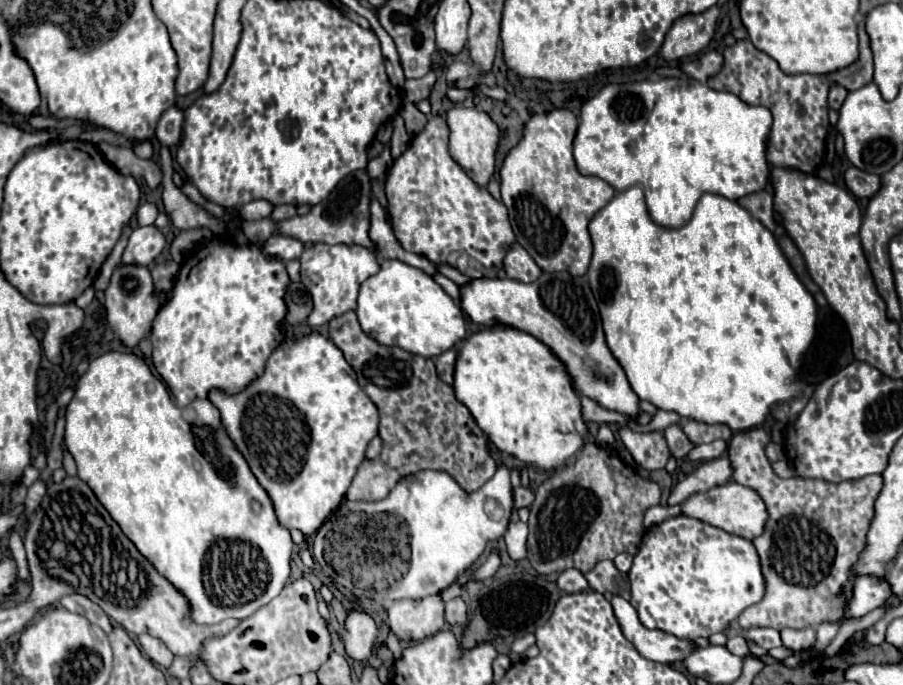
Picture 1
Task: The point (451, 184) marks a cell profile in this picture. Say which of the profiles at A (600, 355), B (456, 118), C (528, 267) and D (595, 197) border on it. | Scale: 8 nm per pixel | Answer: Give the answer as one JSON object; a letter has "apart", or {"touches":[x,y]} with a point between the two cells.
{"A":{"touches":[484,277]},"B":{"touches":[456,160]},"C":{"touches":[505,255]},"D":{"touches":[508,219]}}

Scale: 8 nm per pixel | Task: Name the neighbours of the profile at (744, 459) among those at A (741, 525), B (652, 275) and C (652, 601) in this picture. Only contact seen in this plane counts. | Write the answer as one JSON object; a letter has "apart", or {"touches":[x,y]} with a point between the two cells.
{"A":{"touches":[760,498]},"B":{"touches":[749,428]},"C":{"touches":[764,582]}}

